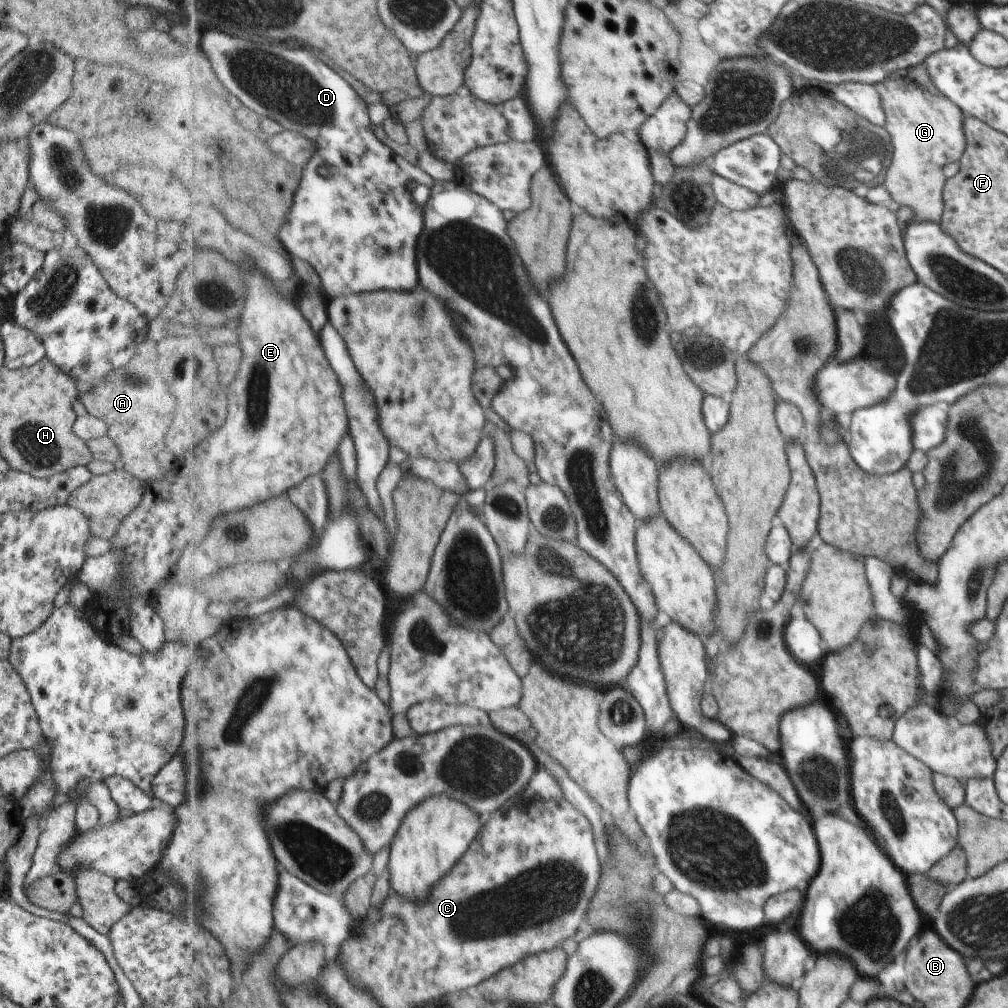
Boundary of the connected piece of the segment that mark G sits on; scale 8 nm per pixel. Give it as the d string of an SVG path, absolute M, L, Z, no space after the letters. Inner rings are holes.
M895 74L895 76L883 78L873 88L882 98L883 108L887 108L885 122L882 127L890 135L893 147L893 155L890 165L885 173L884 189L888 192L891 201L899 205L909 206L913 212L911 223L939 222L942 213L942 186L946 178L941 173L941 168L948 162L955 162L962 155L965 141L962 133L962 112L956 104L941 94L932 95L920 89L911 79Z

